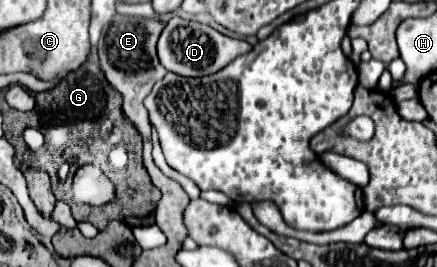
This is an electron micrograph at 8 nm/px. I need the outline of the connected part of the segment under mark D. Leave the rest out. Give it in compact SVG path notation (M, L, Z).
M172 17L160 39L158 39L158 59L160 63L176 73L176 75L184 75L184 77L204 77L204 75L212 75L220 69L224 69L224 65L232 63L238 55L244 55L252 49L250 43L240 41L240 39L232 39L226 37L222 33L218 33L216 29L202 25L202 23L194 23L194 21L186 21L180 17Z

